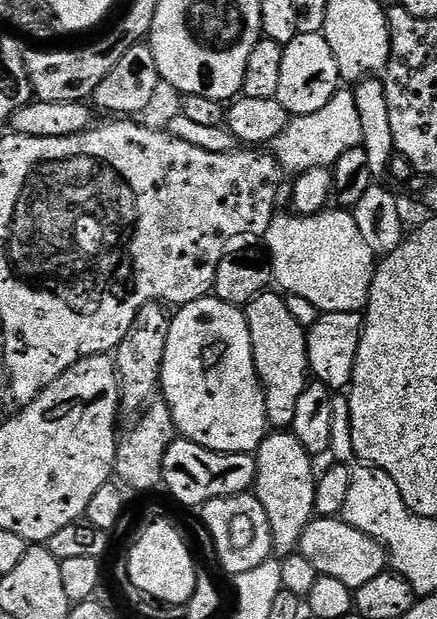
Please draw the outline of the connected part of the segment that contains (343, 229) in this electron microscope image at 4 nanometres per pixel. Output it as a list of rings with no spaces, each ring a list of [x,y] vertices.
[[[324,209],[317,212],[315,215],[297,215],[294,213],[288,213],[288,215],[276,214],[272,218],[271,224],[267,226],[267,233],[265,236],[265,242],[267,242],[267,251],[271,254],[269,258],[269,270],[273,276],[274,282],[277,284],[280,292],[287,295],[296,295],[297,297],[305,297],[305,301],[309,301],[309,305],[313,305],[318,309],[320,313],[326,313],[328,311],[336,311],[337,313],[345,313],[346,311],[354,311],[356,313],[362,312],[367,305],[367,295],[371,291],[371,278],[375,275],[375,269],[377,266],[377,255],[374,250],[371,249],[369,244],[366,244],[362,239],[361,233],[358,231],[358,225],[355,221],[352,212],[347,209]]]

